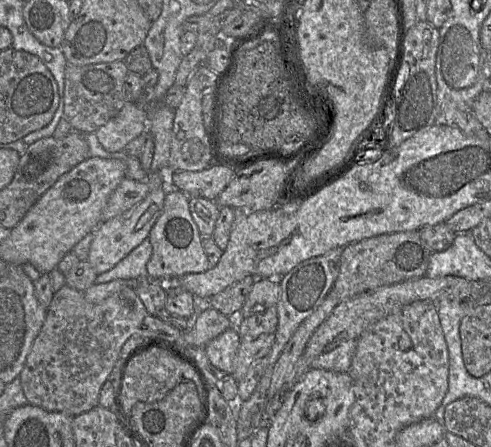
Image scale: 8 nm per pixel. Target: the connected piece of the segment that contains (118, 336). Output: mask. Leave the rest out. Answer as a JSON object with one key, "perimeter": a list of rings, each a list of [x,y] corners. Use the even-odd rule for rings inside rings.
{"perimeter":[[[64,285],[54,293],[44,324],[36,337],[19,375],[28,404],[49,412],[77,416],[99,405],[102,385],[120,359],[120,351],[132,336],[161,337],[193,357],[210,382],[230,403],[238,402],[238,382],[232,374],[214,367],[205,347],[193,347],[184,340],[183,332],[151,315],[135,289],[126,287],[98,304],[88,302],[81,291]]]}

